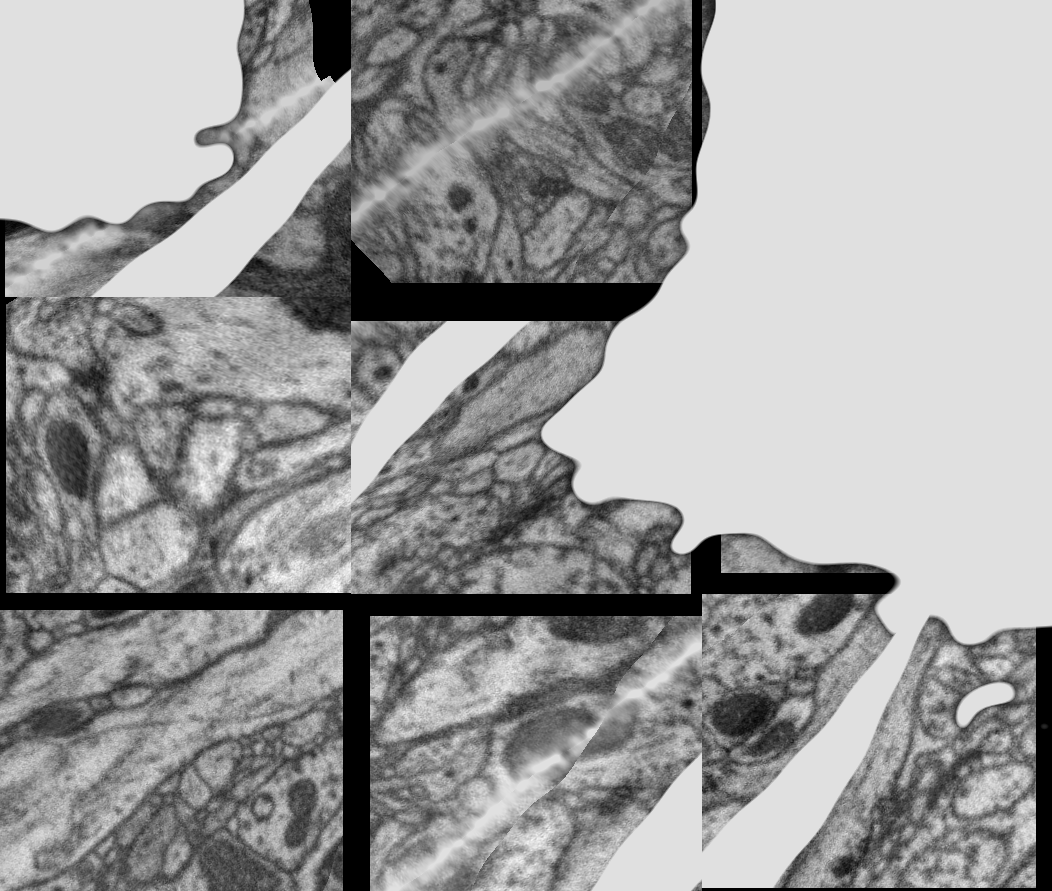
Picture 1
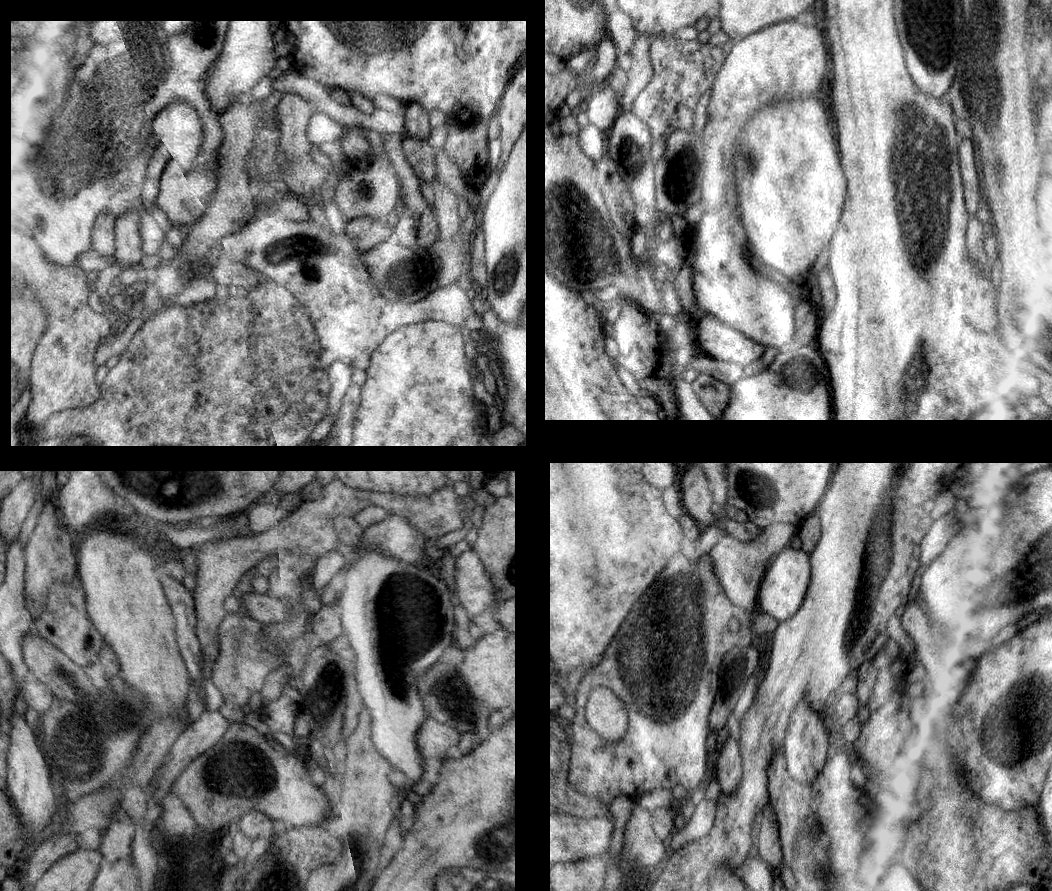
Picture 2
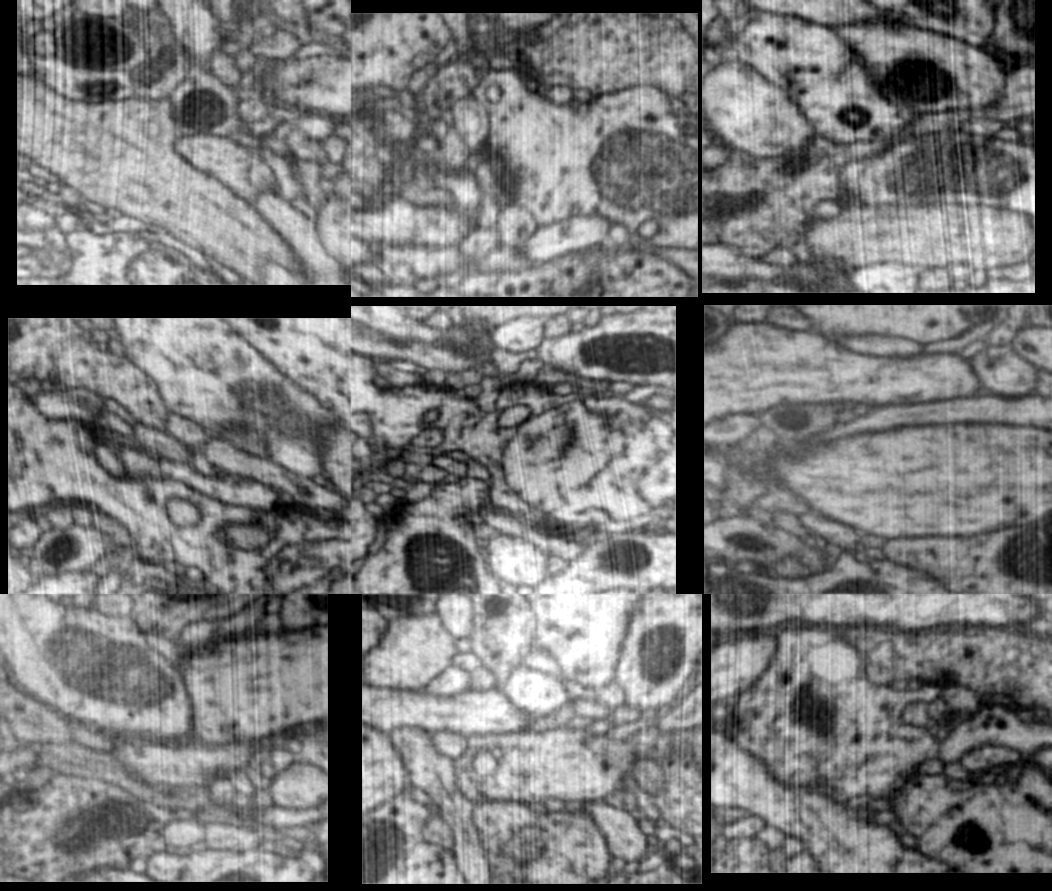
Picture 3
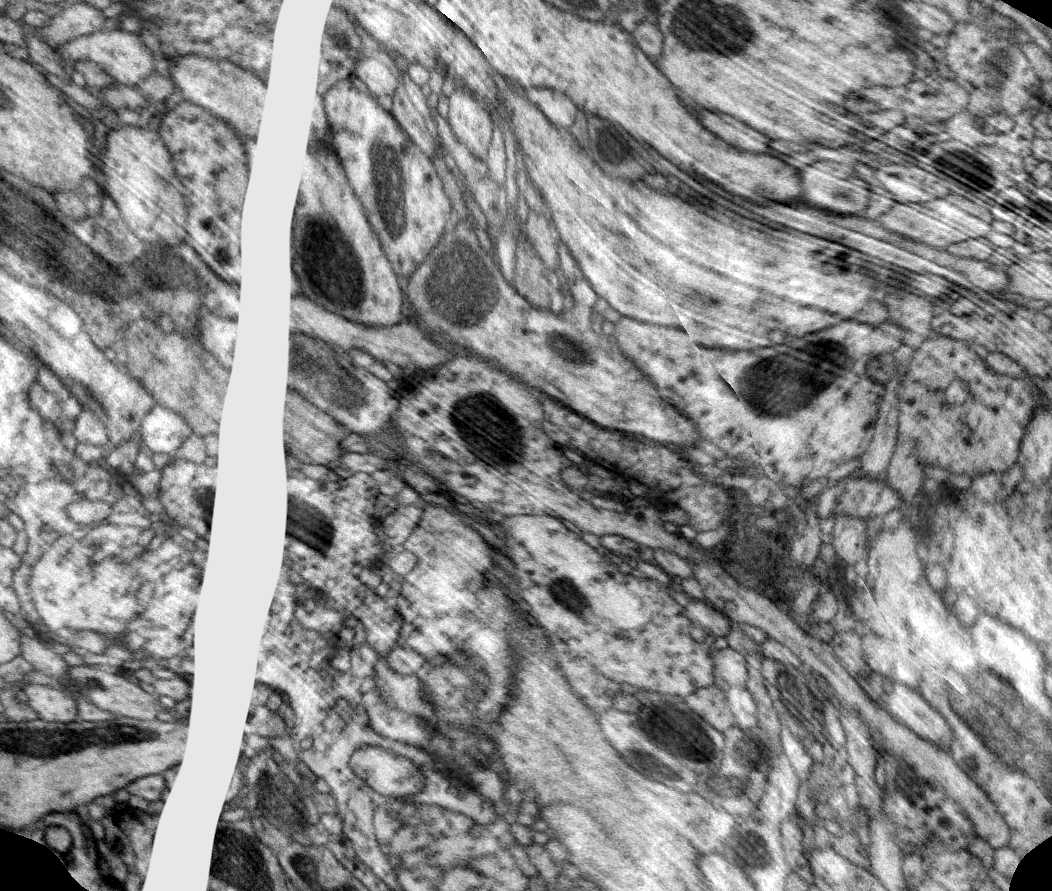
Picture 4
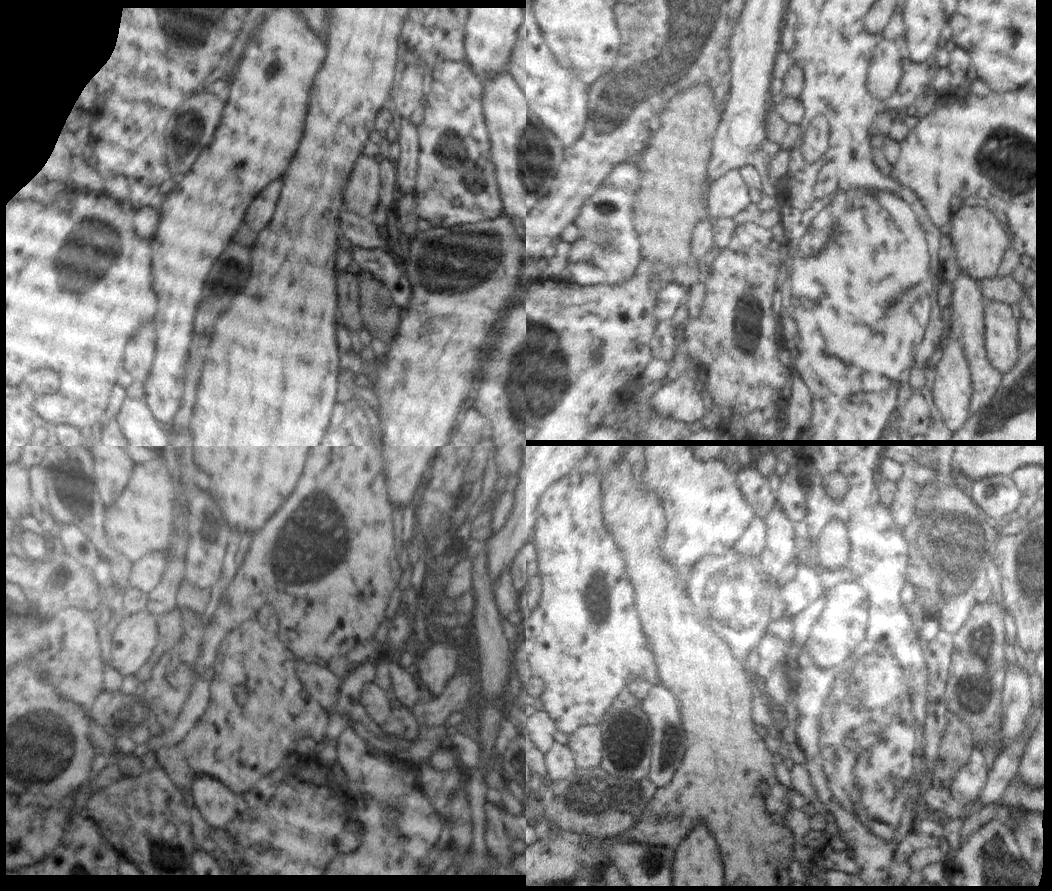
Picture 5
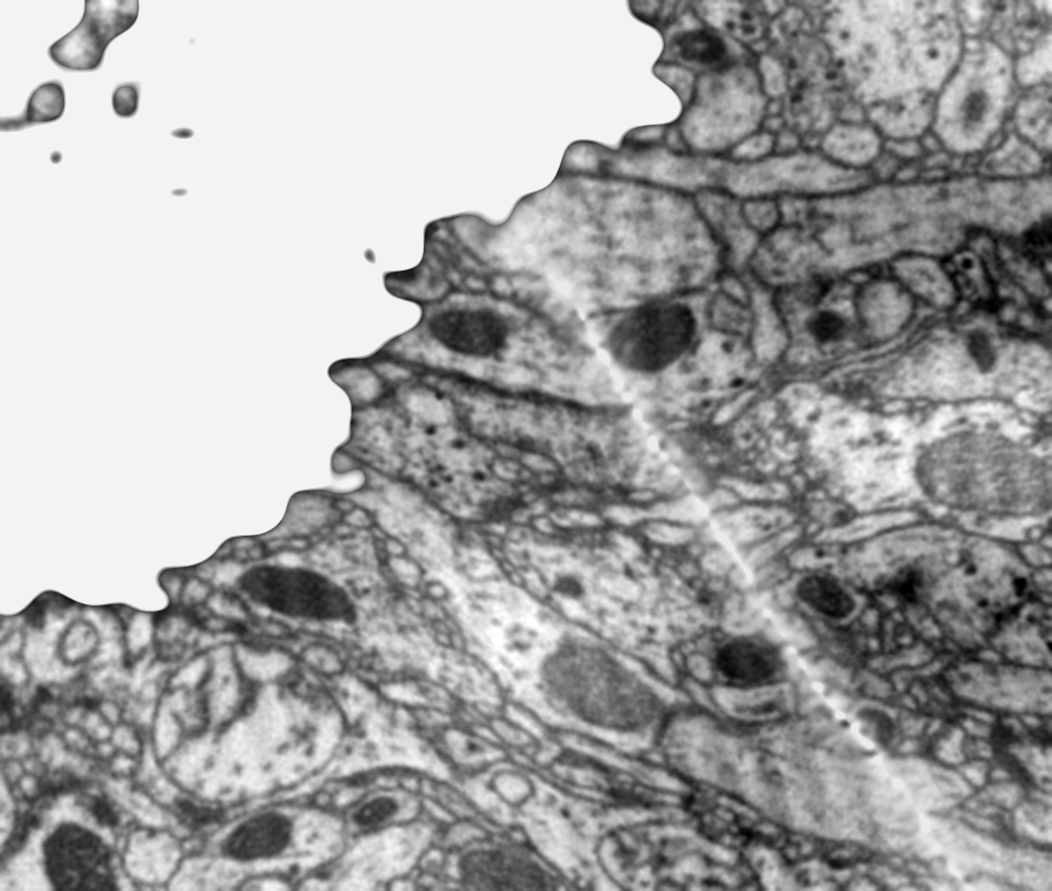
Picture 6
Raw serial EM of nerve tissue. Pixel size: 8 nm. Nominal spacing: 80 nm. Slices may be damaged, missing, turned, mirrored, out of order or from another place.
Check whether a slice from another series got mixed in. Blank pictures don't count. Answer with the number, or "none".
2

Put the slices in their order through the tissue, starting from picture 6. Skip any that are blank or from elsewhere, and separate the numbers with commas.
6, 3, 4, 5, 1

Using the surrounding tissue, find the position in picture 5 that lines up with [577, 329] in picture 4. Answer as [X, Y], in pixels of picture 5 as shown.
[376, 372]

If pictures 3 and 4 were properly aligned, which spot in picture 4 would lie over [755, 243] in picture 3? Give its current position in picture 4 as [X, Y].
[101, 326]

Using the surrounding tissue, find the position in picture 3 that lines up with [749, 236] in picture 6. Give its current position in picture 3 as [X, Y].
[445, 761]

